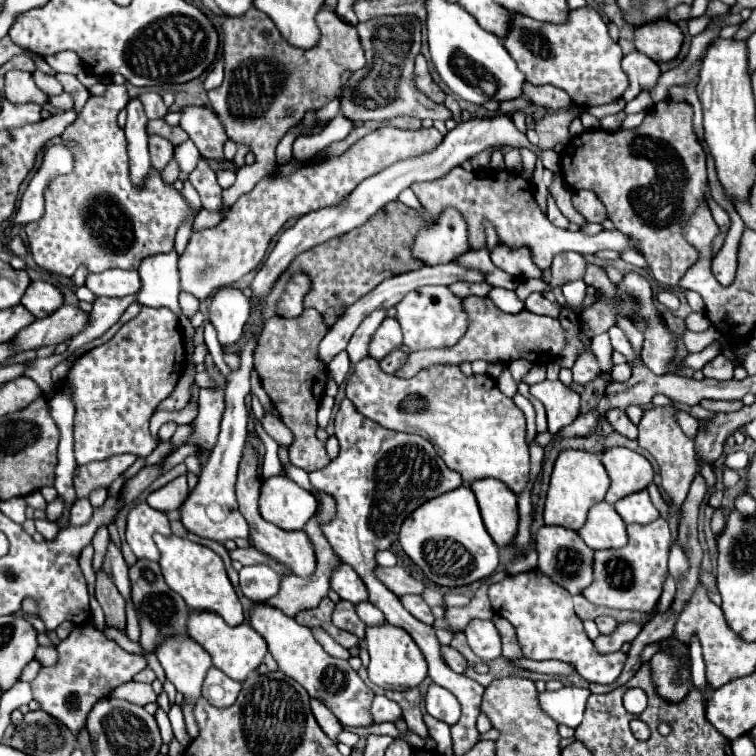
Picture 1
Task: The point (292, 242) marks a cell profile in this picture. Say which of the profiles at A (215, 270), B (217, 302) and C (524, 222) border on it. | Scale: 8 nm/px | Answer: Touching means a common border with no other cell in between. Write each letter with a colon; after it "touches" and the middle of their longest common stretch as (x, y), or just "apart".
A: touches (373, 175)
B: touches (249, 310)
C: touches (436, 178)

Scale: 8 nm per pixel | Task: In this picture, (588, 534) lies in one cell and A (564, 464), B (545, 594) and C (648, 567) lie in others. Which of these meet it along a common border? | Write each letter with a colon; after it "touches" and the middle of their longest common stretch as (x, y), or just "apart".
A: touches (588, 512)
B: apart
C: touches (619, 547)

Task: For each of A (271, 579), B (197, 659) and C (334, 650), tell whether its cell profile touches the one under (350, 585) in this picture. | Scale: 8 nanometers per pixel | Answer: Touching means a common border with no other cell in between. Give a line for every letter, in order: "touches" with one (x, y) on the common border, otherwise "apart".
A: apart
B: apart
C: apart

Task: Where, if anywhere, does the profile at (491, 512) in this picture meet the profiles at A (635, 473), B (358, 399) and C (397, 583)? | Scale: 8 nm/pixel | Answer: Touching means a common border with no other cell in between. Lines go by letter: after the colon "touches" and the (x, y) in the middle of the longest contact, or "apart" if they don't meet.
A: apart
B: touches (499, 480)
C: apart

